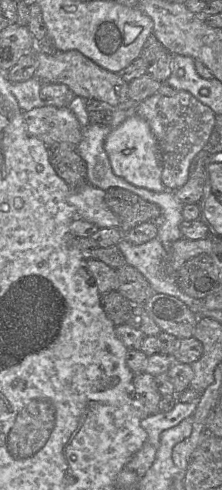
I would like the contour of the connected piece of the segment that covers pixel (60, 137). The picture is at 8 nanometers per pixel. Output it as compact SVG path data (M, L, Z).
M44 105L23 111L27 131L48 148L61 142L77 146L82 136L82 126L69 107Z

